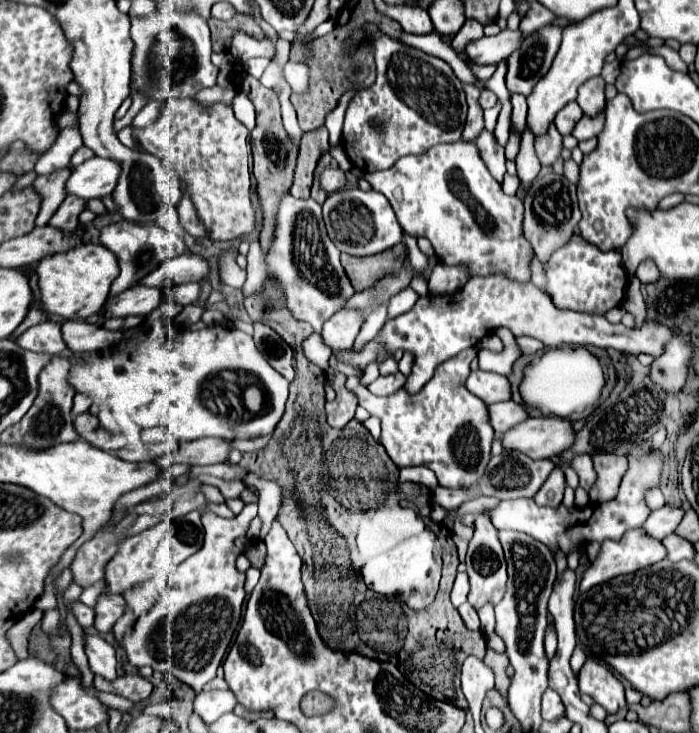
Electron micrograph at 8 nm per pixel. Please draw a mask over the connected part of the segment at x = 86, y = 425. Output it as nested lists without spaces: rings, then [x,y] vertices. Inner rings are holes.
[[[83,413],[83,415],[75,417],[75,431],[79,433],[81,439],[85,439],[87,443],[91,443],[103,451],[117,451],[117,449],[125,447],[125,443],[127,443],[123,435],[107,433],[99,425],[99,419],[93,417],[91,413]]]

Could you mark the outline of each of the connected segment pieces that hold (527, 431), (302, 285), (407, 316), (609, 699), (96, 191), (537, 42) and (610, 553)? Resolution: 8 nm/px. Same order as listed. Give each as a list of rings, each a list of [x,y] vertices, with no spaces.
[[[533,417],[501,435],[505,449],[517,449],[533,459],[555,459],[577,441],[573,421]]]
[[[291,195],[283,197],[277,213],[277,233],[269,253],[261,253],[259,243],[251,243],[247,255],[247,281],[243,285],[243,293],[255,293],[267,275],[277,277],[285,287],[289,309],[295,319],[309,323],[317,333],[321,333],[323,323],[333,317],[333,313],[341,311],[347,299],[355,293],[341,261],[341,251],[327,237],[321,205],[313,199],[295,199]]]
[[[493,273],[487,277],[471,277],[463,289],[455,295],[427,295],[421,297],[415,307],[395,319],[389,319],[375,339],[365,343],[359,351],[345,349],[335,353],[337,359],[349,367],[365,371],[373,361],[389,359],[397,349],[405,349],[413,353],[413,371],[407,377],[405,389],[409,393],[417,393],[431,377],[439,363],[455,357],[457,353],[477,347],[479,341],[491,331],[507,327],[515,337],[529,335],[543,341],[547,347],[559,345],[595,345],[603,349],[617,349],[625,353],[649,353],[659,357],[663,351],[663,343],[671,337],[671,329],[665,325],[657,325],[657,321],[645,319],[641,327],[629,329],[621,323],[613,325],[605,317],[587,315],[587,313],[571,313],[557,309],[549,295],[537,289],[533,283],[517,283],[507,279],[503,273]]]
[[[587,657],[579,671],[579,689],[595,699],[595,703],[603,705],[607,711],[619,711],[625,707],[623,681],[615,677],[615,673],[599,663],[595,657]]]
[[[93,157],[73,169],[67,181],[67,193],[77,195],[81,199],[111,195],[119,181],[119,173],[121,173],[119,161]]]
[[[545,25],[527,37],[507,61],[507,89],[509,93],[529,95],[535,83],[549,71],[553,57],[561,43],[561,29]]]
[[[631,529],[629,533],[623,535],[621,541],[605,541],[601,545],[597,559],[585,569],[585,575],[581,579],[581,591],[587,591],[599,583],[605,583],[615,575],[625,575],[637,569],[645,569],[663,559],[665,559],[665,545],[661,545],[661,541],[657,541],[655,537],[649,537],[643,529]]]

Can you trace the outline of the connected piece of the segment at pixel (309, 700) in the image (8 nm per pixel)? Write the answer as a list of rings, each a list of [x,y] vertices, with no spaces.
[[[311,691],[301,699],[301,711],[305,715],[323,715],[333,709],[333,697],[321,693],[321,691]]]

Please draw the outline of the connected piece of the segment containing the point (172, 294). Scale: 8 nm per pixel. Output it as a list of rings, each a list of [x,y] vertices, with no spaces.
[[[187,283],[187,285],[169,287],[169,289],[165,289],[165,297],[167,297],[167,301],[179,303],[179,305],[191,305],[191,303],[197,303],[197,299],[201,297],[201,285]]]

